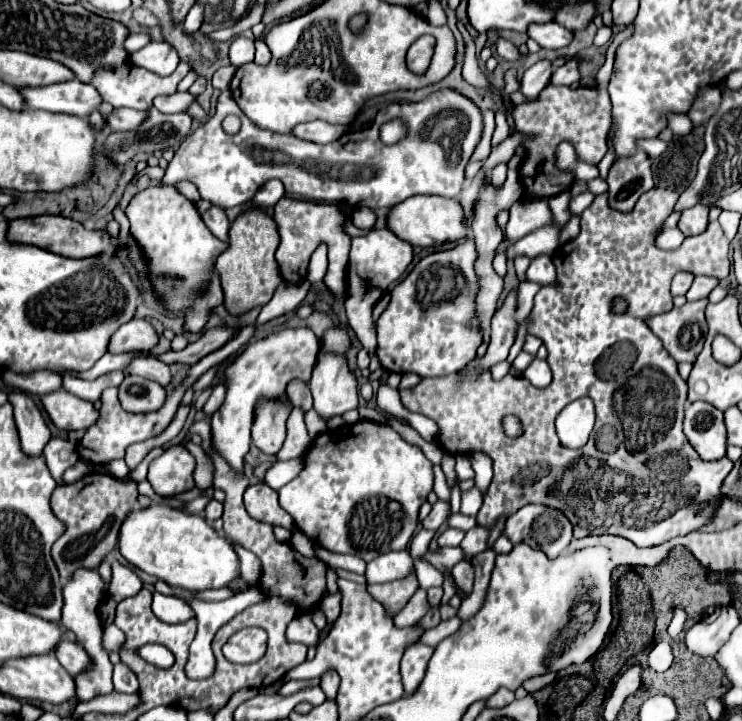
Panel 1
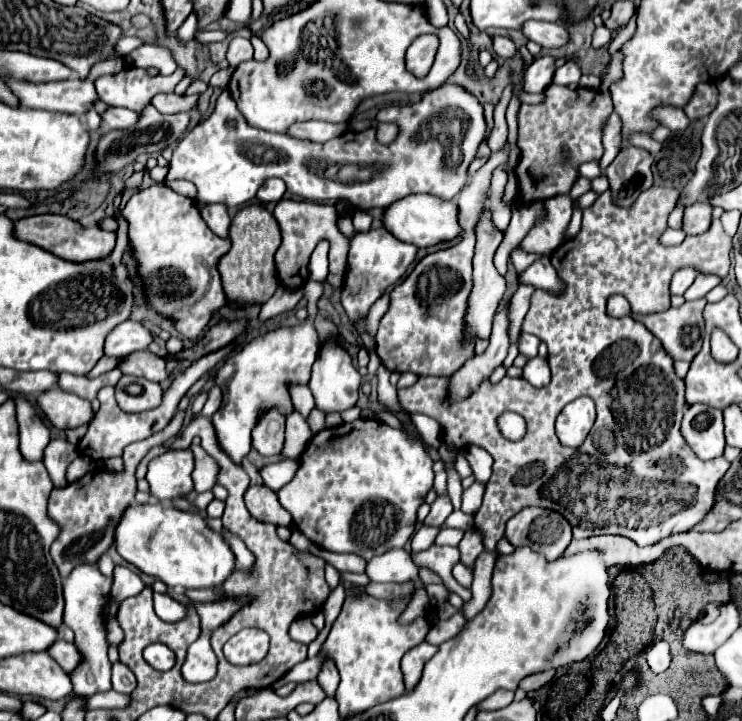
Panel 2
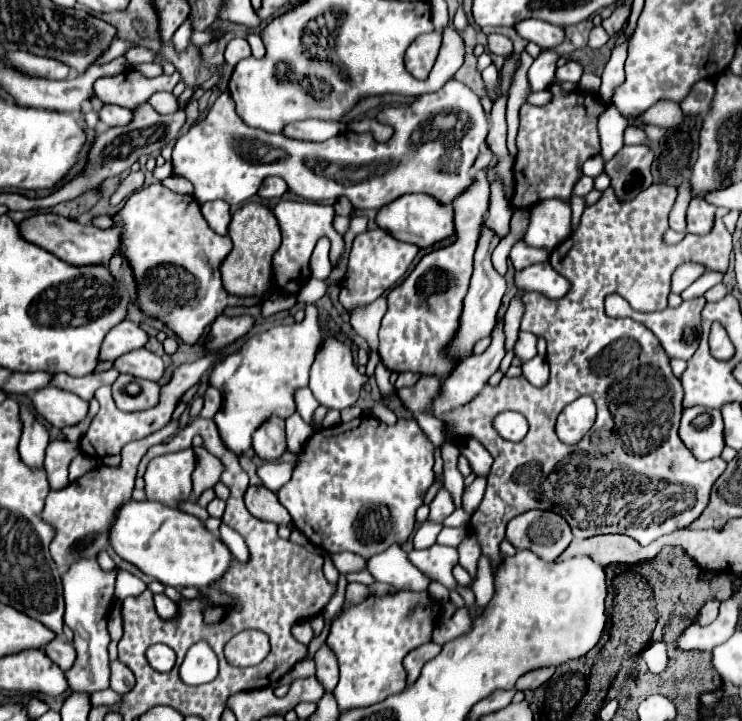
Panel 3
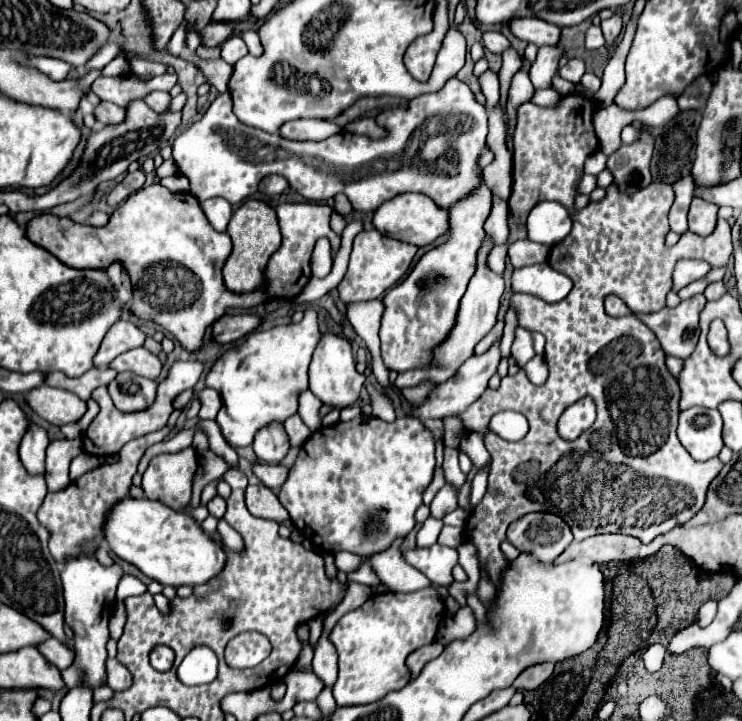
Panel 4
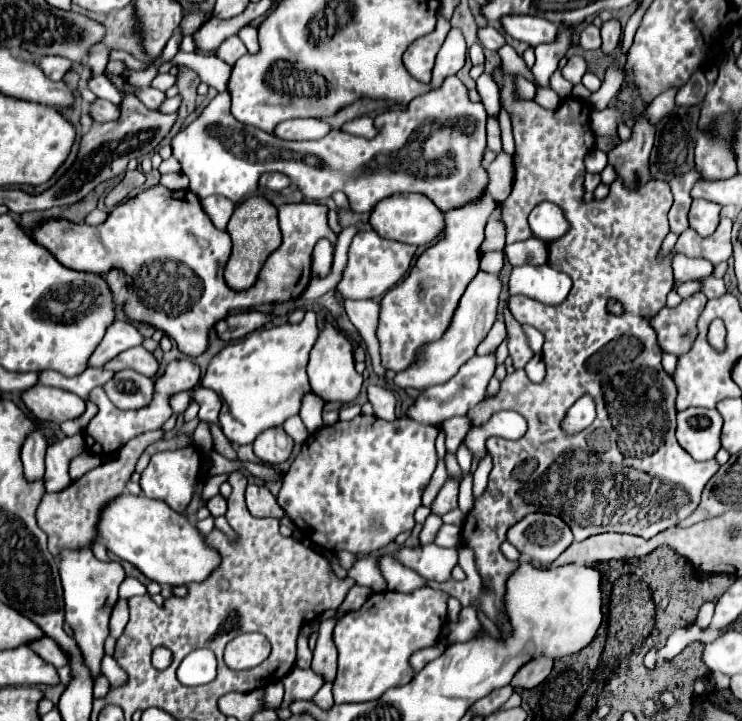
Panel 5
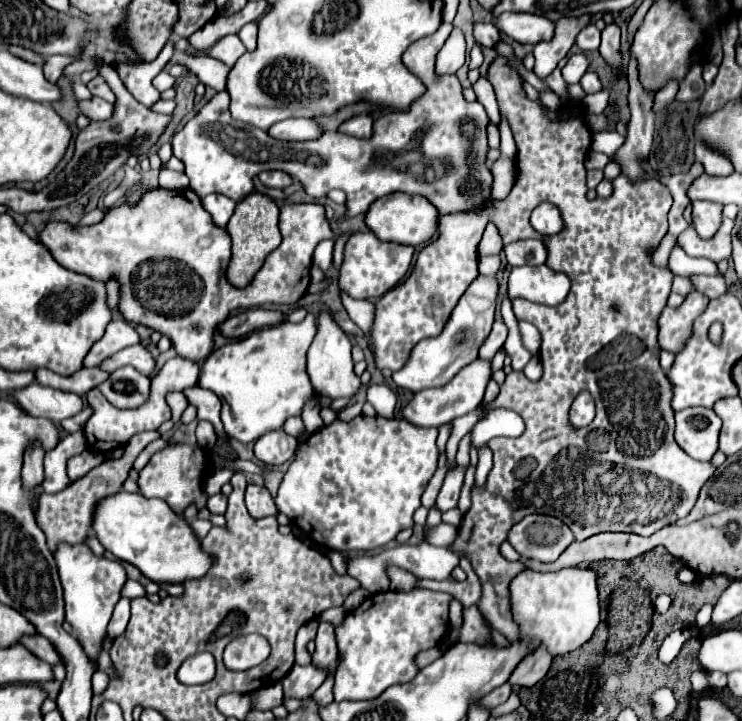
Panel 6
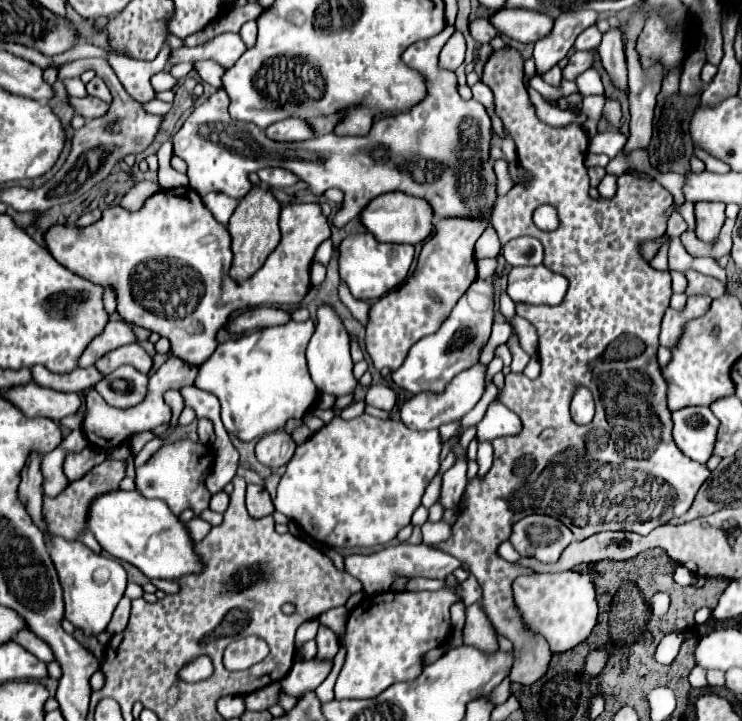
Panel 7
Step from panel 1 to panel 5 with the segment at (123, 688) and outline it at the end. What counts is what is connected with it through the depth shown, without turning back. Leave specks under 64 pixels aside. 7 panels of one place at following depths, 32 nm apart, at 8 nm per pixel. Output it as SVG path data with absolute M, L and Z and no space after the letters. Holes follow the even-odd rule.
M105 654L102 664L101 671L108 676L108 680L110 680L110 684L120 684L120 682L124 682L124 678L126 678L126 674L124 674L124 670L112 660L112 656Z

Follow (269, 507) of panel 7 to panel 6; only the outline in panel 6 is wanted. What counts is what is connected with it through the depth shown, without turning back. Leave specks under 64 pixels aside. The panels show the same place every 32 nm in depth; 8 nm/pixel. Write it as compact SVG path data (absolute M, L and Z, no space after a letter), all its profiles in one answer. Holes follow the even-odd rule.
M248 484L246 488L246 508L252 518L264 518L264 516L278 514L278 508L270 492L264 486L256 486L256 484Z

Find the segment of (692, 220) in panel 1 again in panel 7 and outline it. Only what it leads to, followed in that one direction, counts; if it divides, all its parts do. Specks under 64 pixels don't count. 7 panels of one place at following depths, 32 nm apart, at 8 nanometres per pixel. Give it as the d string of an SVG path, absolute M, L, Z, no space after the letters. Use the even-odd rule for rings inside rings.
M696 202L696 236L704 242L716 242L720 228L724 226L726 214L724 204L720 202Z

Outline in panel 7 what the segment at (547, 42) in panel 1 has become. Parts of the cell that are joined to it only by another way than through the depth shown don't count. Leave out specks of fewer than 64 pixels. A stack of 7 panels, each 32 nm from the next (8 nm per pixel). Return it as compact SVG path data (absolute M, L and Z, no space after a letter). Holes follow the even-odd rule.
M502 8L490 14L490 22L500 34L518 42L536 42L544 38L554 24L550 16L544 16L542 12L528 12L522 8Z

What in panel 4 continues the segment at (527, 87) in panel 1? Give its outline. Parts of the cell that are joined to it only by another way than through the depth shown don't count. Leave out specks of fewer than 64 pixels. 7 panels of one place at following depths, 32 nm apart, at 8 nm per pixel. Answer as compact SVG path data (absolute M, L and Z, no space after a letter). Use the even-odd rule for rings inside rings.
M560 44L556 46L540 46L538 48L538 56L536 62L530 68L530 80L534 84L534 88L550 88L552 76L556 74L558 68L558 60L562 58L564 50Z

